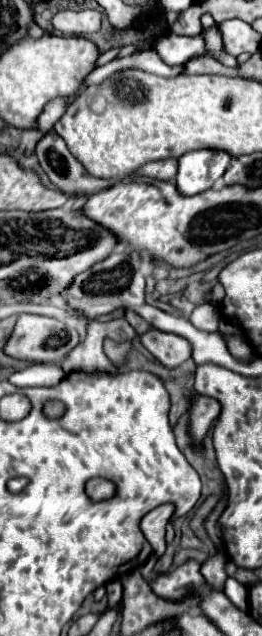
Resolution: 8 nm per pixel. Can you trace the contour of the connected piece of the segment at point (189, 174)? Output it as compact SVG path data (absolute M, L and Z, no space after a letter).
M201 149L197 153L187 153L179 161L179 171L175 177L177 191L183 197L203 193L213 187L213 183L225 173L231 157L227 153L213 153Z

